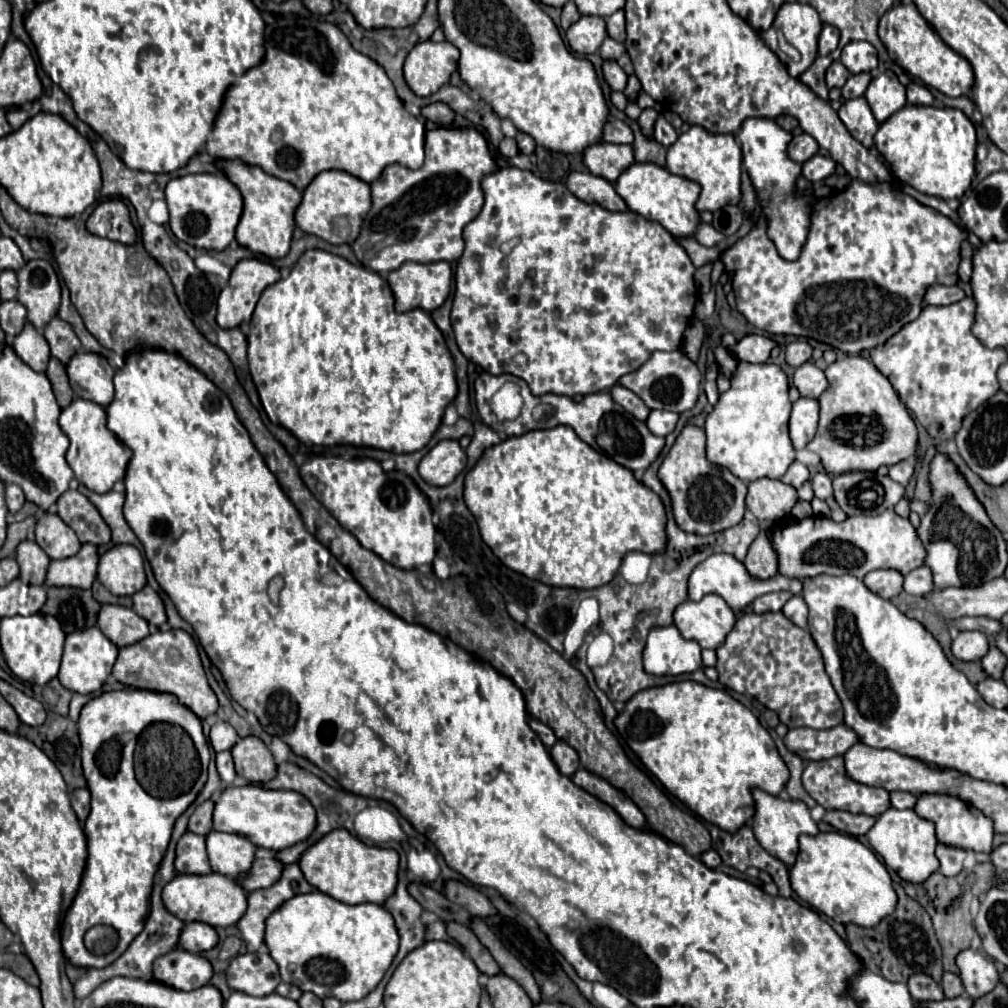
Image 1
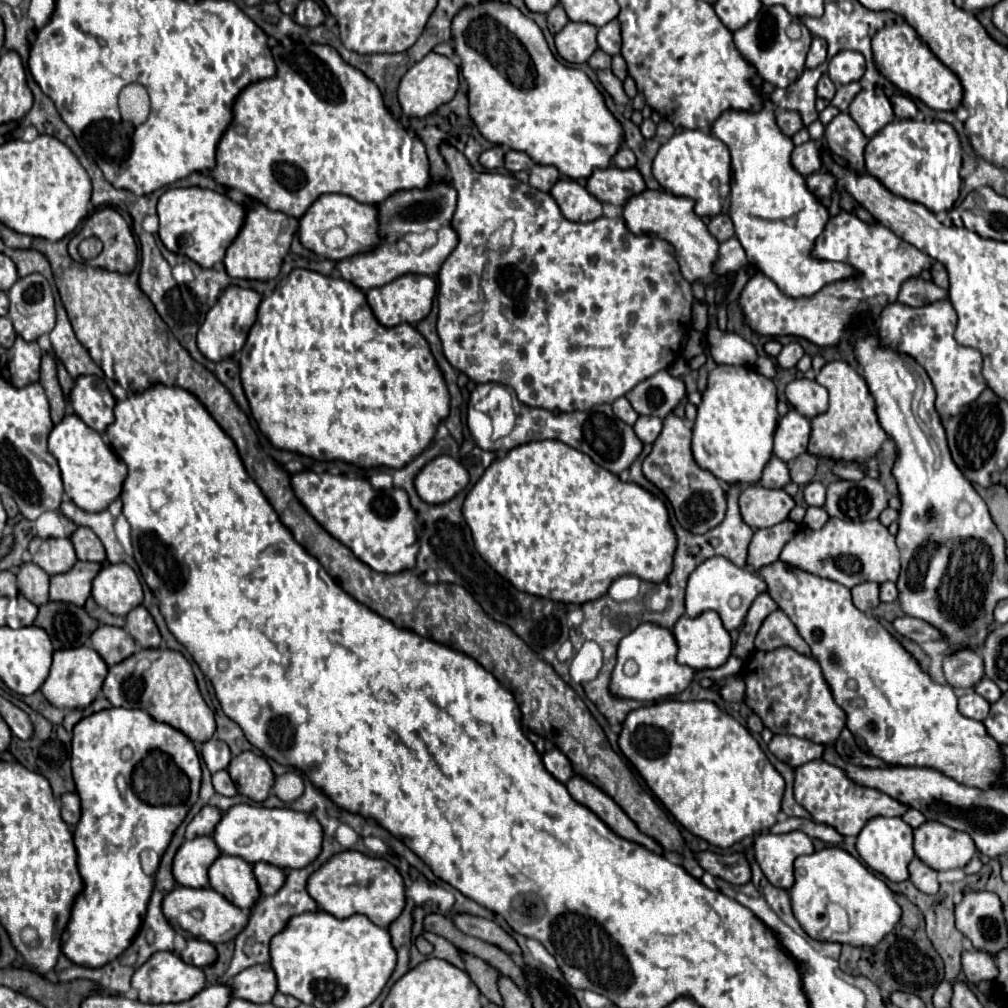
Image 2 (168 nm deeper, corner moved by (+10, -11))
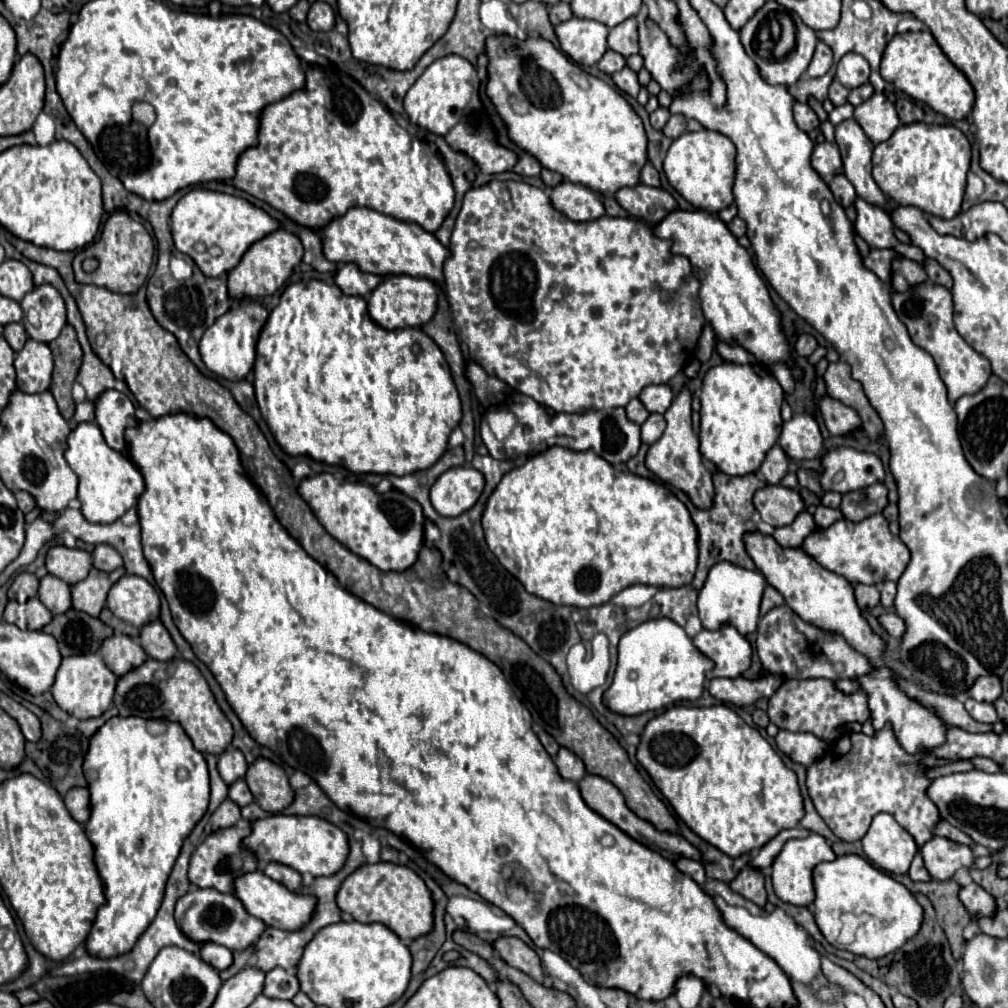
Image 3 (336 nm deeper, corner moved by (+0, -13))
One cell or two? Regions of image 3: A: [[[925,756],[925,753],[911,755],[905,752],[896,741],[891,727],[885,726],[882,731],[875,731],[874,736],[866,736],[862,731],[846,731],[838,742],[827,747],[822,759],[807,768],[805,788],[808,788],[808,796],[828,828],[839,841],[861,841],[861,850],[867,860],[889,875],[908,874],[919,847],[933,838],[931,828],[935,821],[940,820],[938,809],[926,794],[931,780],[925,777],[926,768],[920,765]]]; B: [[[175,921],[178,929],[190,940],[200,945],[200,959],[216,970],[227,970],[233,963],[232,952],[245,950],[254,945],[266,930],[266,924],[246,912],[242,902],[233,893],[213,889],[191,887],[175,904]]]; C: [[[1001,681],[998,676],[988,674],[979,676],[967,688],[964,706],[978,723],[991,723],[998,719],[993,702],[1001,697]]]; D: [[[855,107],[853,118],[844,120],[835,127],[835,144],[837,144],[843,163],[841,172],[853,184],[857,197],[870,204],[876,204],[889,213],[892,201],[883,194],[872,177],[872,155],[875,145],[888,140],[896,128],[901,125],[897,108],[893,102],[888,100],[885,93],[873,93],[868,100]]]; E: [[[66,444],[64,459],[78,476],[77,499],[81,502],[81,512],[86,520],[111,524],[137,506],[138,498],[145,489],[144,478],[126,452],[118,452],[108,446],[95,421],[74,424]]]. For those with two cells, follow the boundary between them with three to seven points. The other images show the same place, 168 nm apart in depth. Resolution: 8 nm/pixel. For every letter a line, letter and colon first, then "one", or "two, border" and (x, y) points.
A: two, border (861, 840), (871, 820), (878, 813), (887, 812), (910, 834), (919, 846)
B: two, border (200, 945), (207, 941), (212, 941), (220, 943), (232, 951)
C: two, border (966, 697), (979, 701), (992, 703)
D: two, border (853, 116), (863, 131), (874, 145)
E: one

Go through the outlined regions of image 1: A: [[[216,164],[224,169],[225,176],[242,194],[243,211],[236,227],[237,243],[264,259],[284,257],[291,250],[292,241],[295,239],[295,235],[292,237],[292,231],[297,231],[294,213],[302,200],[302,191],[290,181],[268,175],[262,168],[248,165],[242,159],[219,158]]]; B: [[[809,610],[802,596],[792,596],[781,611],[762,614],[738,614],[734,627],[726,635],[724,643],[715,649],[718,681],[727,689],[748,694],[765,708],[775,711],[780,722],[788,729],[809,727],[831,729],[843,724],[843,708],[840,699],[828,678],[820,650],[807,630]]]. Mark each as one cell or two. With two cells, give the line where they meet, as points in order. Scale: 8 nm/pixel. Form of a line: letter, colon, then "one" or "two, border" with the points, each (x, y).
A: one
B: two, border (781, 610), (795, 624), (806, 629)

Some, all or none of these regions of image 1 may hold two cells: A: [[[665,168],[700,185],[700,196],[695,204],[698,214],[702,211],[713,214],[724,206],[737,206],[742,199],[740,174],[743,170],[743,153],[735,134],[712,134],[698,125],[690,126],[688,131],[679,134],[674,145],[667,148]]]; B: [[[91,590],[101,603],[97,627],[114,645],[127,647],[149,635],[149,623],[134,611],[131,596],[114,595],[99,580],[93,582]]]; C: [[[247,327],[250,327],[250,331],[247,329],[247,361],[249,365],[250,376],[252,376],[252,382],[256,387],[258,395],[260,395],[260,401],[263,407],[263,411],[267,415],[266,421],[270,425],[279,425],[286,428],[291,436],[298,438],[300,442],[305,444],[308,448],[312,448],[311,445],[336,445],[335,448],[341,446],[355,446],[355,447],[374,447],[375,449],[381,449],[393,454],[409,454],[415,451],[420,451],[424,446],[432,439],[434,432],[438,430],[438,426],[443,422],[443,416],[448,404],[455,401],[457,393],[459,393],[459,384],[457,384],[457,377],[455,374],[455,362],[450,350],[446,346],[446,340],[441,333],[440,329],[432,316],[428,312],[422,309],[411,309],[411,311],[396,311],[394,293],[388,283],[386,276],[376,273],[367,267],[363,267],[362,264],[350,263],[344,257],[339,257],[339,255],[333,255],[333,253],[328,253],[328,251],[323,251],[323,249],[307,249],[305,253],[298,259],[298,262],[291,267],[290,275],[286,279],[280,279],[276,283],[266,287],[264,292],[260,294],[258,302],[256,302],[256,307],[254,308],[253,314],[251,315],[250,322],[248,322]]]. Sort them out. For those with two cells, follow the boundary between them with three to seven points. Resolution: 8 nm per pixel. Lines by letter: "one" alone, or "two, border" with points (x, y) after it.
A: one
B: two, border (101, 604), (121, 604), (132, 608)
C: one

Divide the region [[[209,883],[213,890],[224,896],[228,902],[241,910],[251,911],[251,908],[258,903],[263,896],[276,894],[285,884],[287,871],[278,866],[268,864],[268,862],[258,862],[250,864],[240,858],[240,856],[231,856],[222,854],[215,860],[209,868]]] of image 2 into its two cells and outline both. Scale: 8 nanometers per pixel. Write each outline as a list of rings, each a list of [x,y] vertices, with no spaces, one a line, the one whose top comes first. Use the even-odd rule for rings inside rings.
[[[220,855],[210,866],[208,874],[210,887],[241,910],[250,912],[263,897],[253,864],[240,856]]]
[[[261,861],[253,865],[253,871],[263,896],[276,894],[276,891],[285,884],[287,871],[278,866]]]

